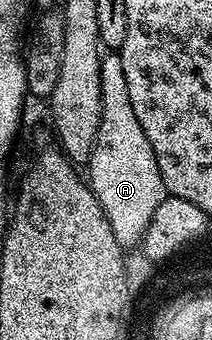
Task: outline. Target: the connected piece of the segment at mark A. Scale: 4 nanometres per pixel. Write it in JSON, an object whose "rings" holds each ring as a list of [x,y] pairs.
{"rings":[[[109,53],[101,61],[101,116],[99,133],[93,142],[93,152],[87,164],[87,182],[95,197],[111,221],[111,233],[122,249],[136,248],[145,236],[145,230],[155,209],[167,198],[159,165],[155,165],[155,153],[143,125],[131,109],[131,97],[127,94],[127,76],[123,73],[120,54]]]}

